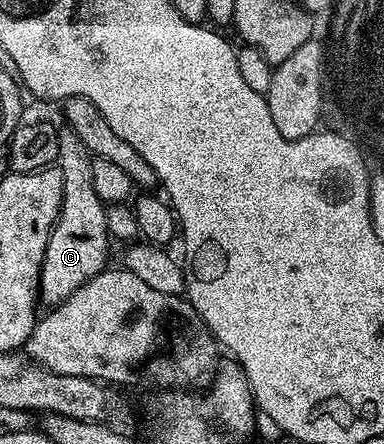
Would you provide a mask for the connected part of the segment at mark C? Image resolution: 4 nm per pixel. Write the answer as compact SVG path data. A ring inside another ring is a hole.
M66 124L58 127L58 152L55 166L62 174L62 205L59 207L59 217L55 221L49 242L46 244L42 274L39 279L40 301L47 303L47 306L59 304L89 278L103 271L108 263L107 250L111 246L111 239L108 234L106 205L92 188L92 162L93 157L85 142L73 133L72 128Z

